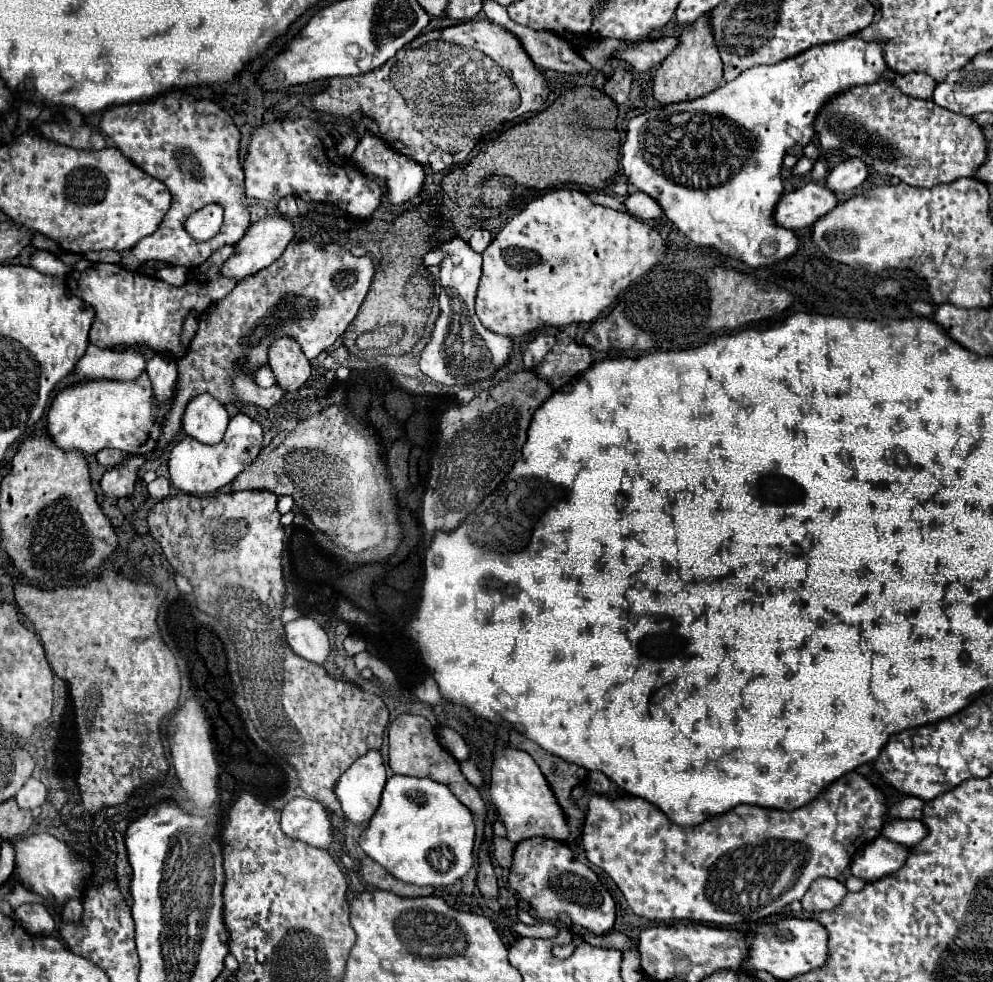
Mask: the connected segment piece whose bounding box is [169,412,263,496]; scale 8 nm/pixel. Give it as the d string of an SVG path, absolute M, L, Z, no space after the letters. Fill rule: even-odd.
M239 412L237 416L231 418L229 428L225 432L225 438L219 444L203 446L197 440L193 440L191 436L187 436L171 450L171 454L169 454L171 482L181 492L187 492L193 496L211 494L211 492L231 484L237 478L237 474L257 458L257 454L261 450L261 442L263 442L261 424L251 420L243 412Z

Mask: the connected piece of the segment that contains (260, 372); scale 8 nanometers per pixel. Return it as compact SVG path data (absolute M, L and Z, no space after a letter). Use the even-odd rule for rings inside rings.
M267 364L259 366L259 368L251 374L251 378L253 378L253 382L255 382L257 386L261 386L261 388L269 388L269 386L275 384L275 376L273 376L273 372L269 370Z

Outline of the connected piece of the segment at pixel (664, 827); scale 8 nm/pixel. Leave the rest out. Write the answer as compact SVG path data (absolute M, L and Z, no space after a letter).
M847 772L829 784L821 796L797 810L783 812L759 806L737 806L693 828L673 824L657 806L637 796L593 796L581 838L589 862L613 878L637 916L655 922L693 920L725 926L747 920L757 922L779 914L793 900L801 900L813 880L821 876L839 878L853 854L881 834L885 812L883 794L867 778Z

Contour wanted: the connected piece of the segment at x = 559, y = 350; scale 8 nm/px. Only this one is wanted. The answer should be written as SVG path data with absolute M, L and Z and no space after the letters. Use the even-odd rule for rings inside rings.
M557 342L551 352L543 358L543 362L533 368L533 372L539 378L545 378L553 386L553 390L559 390L569 384L575 376L585 372L589 366L591 352L587 346L579 346L575 342Z

